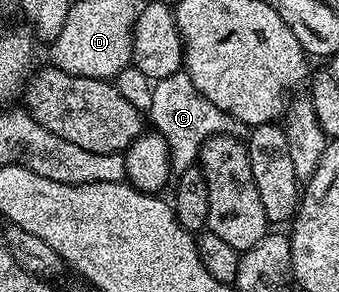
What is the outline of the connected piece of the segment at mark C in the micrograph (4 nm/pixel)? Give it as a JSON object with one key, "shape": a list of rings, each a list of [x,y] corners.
{"shape":[[[181,69],[172,76],[163,77],[153,84],[151,90],[148,119],[151,126],[167,141],[173,174],[178,175],[197,164],[200,147],[208,136],[235,132],[236,122],[233,118],[201,95],[192,84],[192,77],[185,70]]]}

